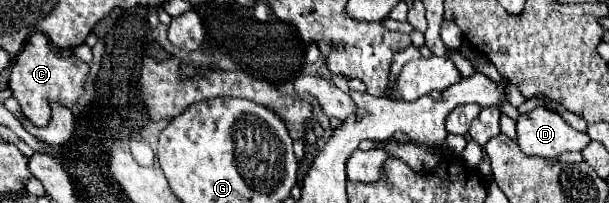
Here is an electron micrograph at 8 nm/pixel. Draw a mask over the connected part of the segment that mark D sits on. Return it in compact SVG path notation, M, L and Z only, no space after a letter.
M536 107L516 119L516 143L522 153L538 157L556 157L566 151L582 151L590 137L574 131L558 113Z

